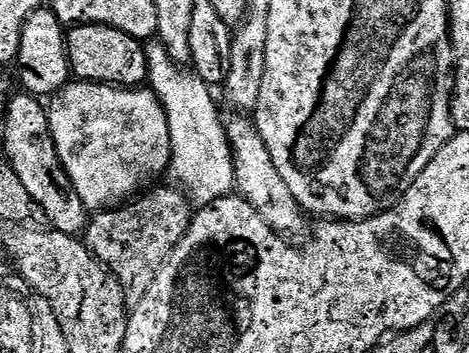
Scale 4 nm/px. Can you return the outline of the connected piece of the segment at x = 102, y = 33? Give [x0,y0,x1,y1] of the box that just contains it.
[66,22,150,88]

